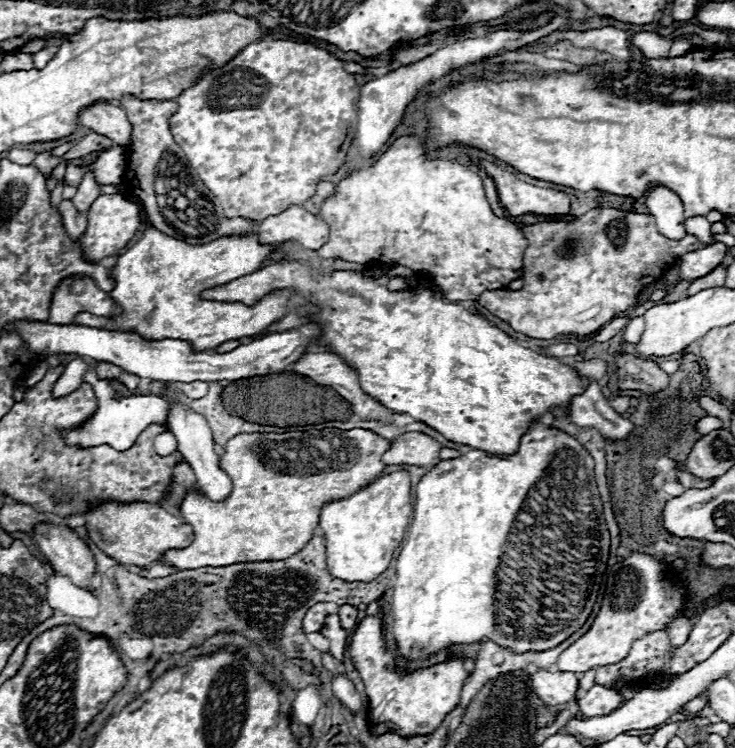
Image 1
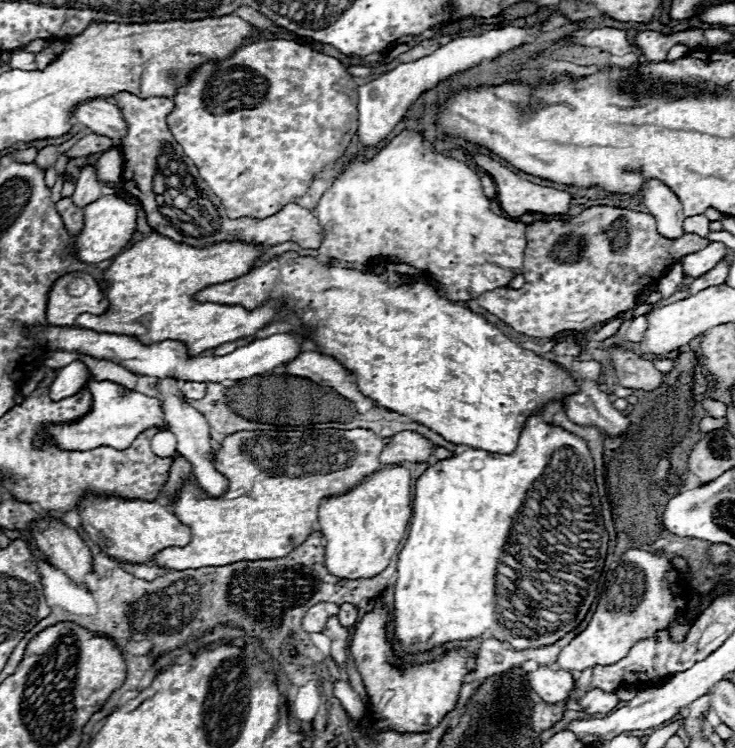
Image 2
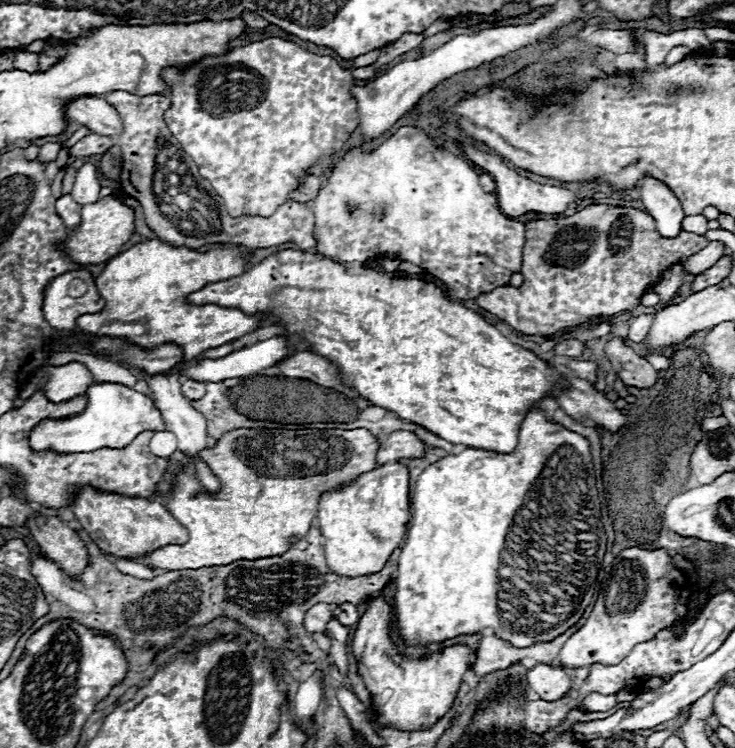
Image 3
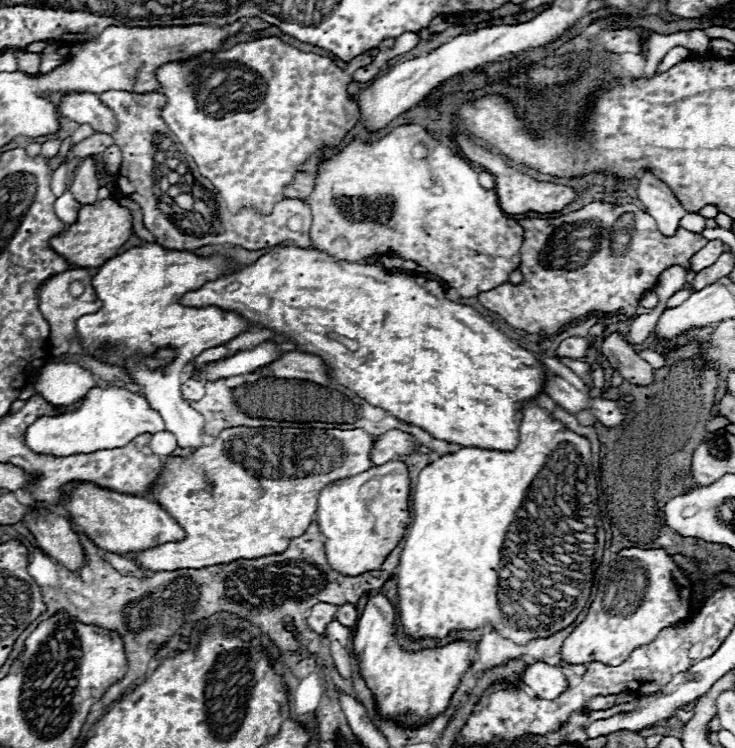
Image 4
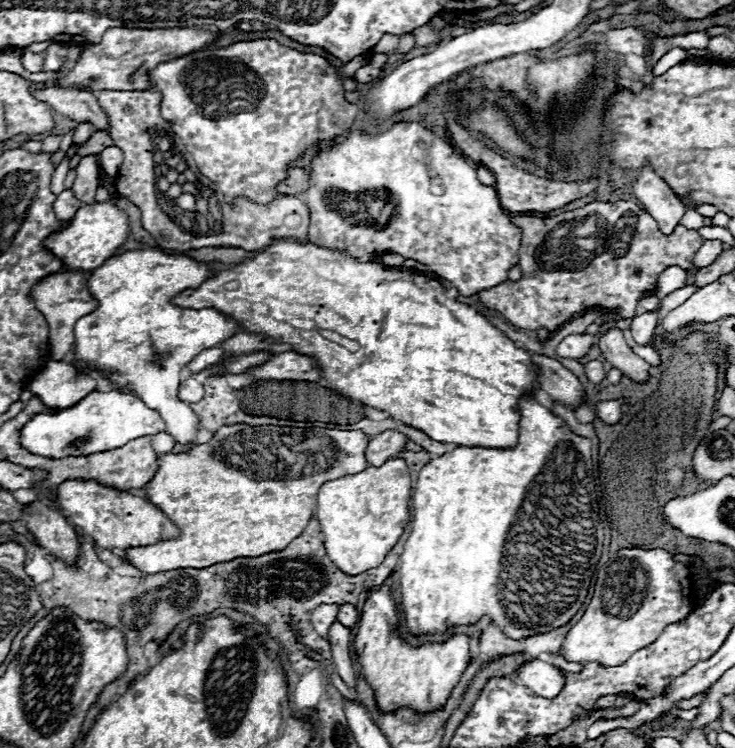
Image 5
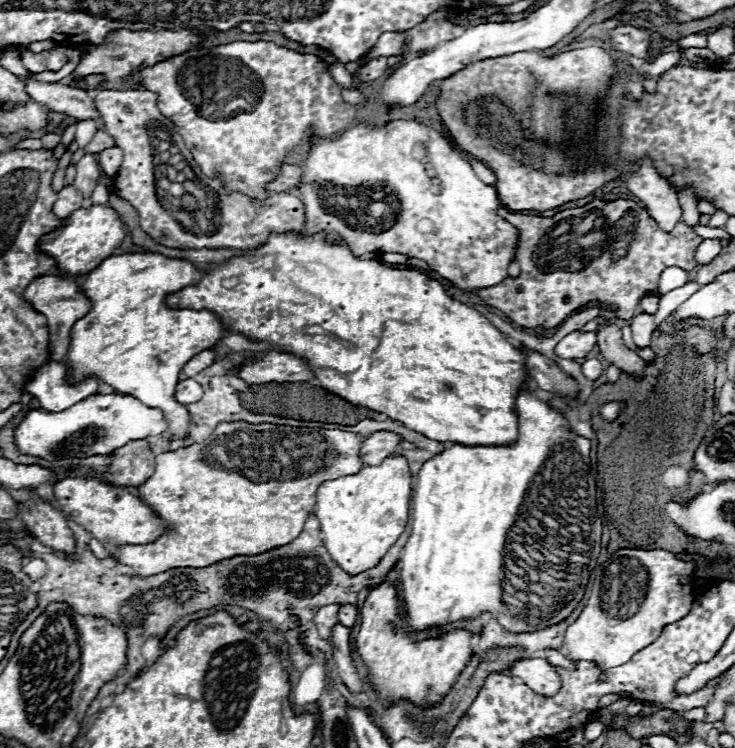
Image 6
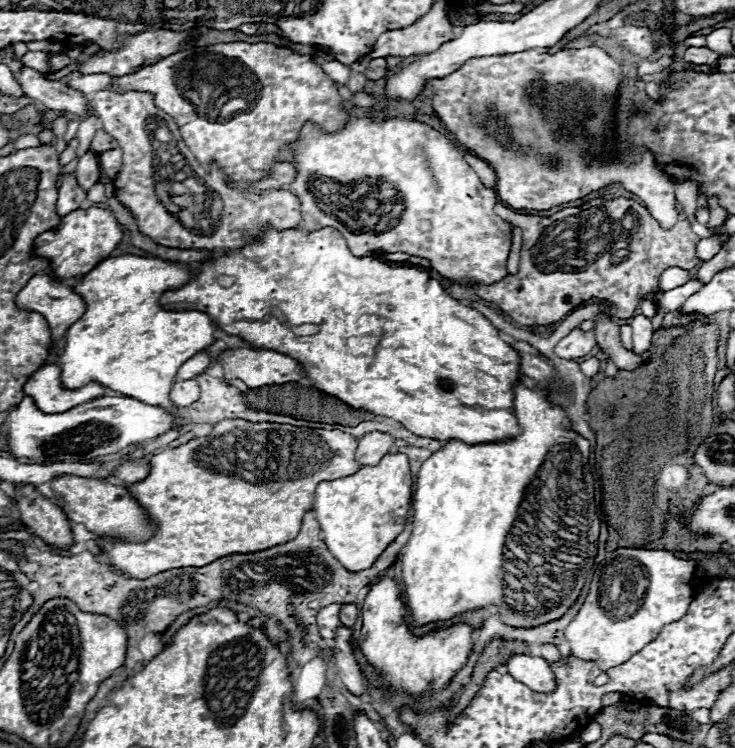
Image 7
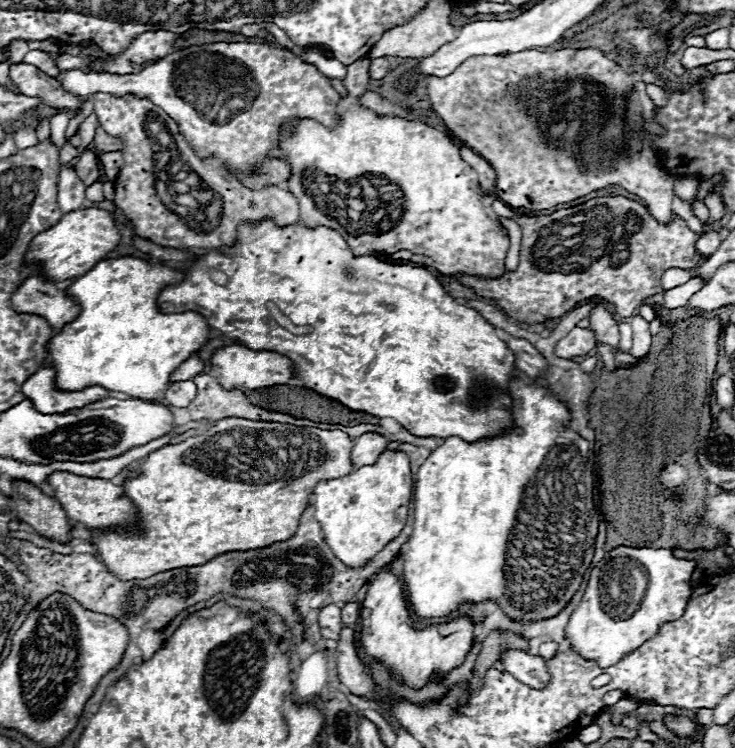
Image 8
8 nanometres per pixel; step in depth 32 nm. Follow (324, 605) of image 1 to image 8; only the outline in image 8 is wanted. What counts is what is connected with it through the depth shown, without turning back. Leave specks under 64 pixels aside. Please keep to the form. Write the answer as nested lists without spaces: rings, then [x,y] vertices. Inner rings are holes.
[[[338,604],[324,606],[318,614],[318,624],[320,624],[320,632],[324,638],[338,640],[338,632],[344,628],[344,622],[340,618],[340,606]]]

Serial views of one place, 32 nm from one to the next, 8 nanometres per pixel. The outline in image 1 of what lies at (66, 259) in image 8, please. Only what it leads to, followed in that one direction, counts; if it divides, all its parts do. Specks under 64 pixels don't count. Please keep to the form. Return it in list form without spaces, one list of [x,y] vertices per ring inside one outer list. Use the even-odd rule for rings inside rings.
[[[102,194],[88,212],[88,230],[80,238],[80,248],[84,256],[92,262],[100,262],[106,256],[118,254],[140,228],[140,206],[126,200],[122,194]]]

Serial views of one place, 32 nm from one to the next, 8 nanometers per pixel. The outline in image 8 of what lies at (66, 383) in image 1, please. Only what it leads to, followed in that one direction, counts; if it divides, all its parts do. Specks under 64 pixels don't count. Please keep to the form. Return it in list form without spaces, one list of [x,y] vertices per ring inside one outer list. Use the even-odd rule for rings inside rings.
[[[44,366],[34,372],[34,376],[22,384],[22,392],[42,414],[62,414],[66,410],[82,408],[108,396],[108,390],[102,386],[86,386],[84,390],[76,392],[56,388],[56,368],[52,366]]]

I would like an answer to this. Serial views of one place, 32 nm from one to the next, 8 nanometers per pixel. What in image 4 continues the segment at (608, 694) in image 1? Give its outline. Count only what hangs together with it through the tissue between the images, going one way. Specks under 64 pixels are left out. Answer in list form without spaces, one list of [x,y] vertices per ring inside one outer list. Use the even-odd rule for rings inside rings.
[[[594,696],[586,702],[586,710],[608,710],[616,704],[616,696]]]

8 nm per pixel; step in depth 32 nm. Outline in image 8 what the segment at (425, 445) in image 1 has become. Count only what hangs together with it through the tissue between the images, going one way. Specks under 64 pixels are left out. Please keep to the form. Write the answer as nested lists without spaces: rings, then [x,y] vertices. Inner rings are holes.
[[[368,432],[368,434],[354,438],[354,450],[352,450],[354,466],[360,468],[360,466],[376,464],[378,456],[388,450],[388,444],[390,444],[390,440],[376,432]]]

